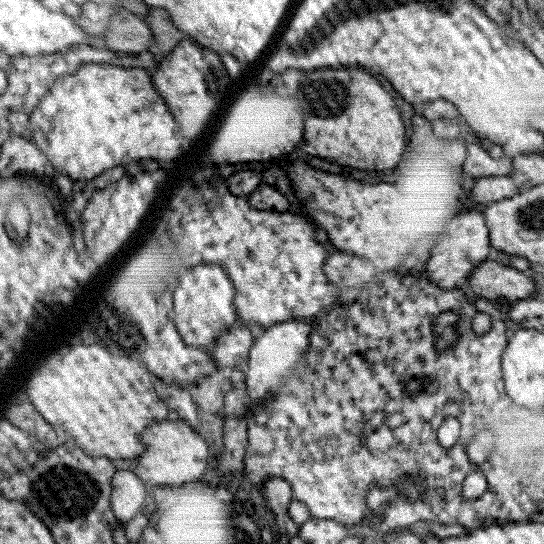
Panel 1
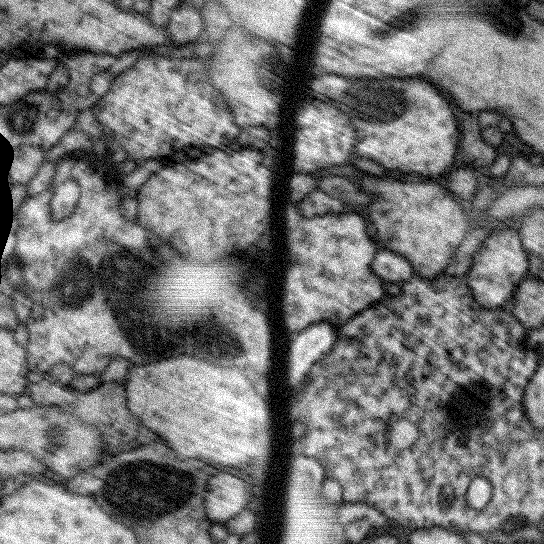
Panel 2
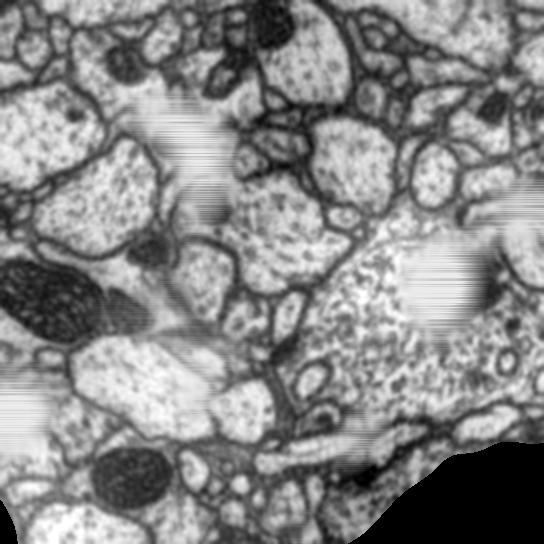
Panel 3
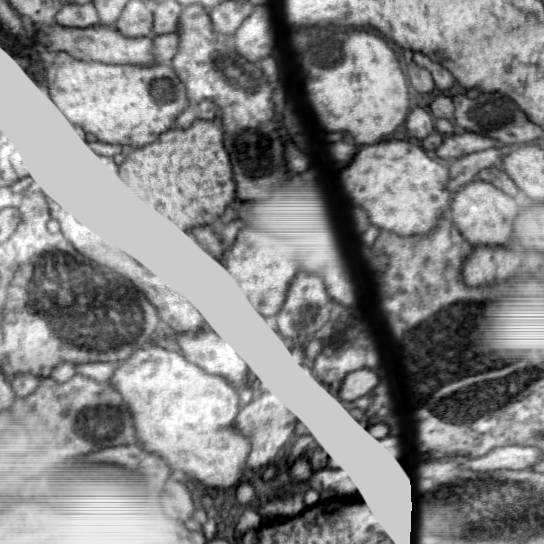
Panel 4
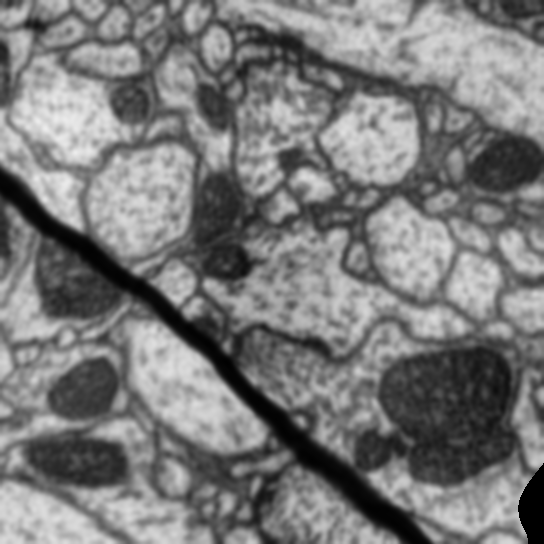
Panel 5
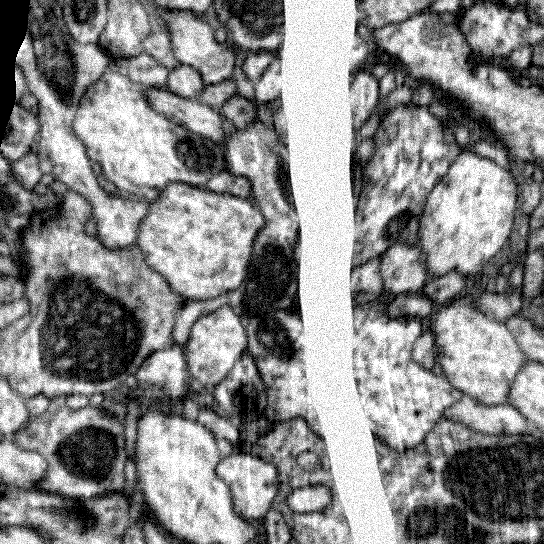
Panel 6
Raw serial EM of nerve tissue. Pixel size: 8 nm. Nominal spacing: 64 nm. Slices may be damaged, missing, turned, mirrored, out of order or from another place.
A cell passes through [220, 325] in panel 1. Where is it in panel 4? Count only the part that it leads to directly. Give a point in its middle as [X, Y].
[261, 266]

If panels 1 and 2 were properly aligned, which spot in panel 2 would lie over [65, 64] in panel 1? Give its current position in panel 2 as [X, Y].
[130, 59]

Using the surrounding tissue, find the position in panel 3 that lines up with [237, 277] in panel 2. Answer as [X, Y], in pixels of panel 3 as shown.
[136, 257]

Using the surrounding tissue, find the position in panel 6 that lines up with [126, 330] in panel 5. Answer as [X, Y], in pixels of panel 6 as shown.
[134, 407]

